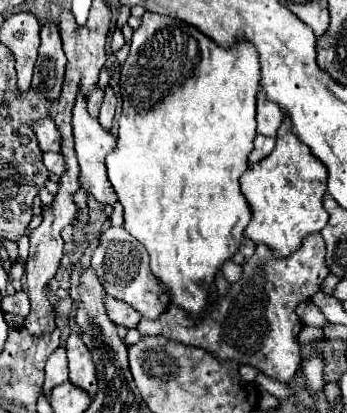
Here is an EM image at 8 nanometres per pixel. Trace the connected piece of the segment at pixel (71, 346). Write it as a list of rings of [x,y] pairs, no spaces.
[[[71,332],[65,340],[65,350],[69,358],[69,382],[85,388],[91,396],[97,392],[97,378],[95,378],[95,366],[91,362],[89,350],[81,342],[81,336],[77,332]]]

